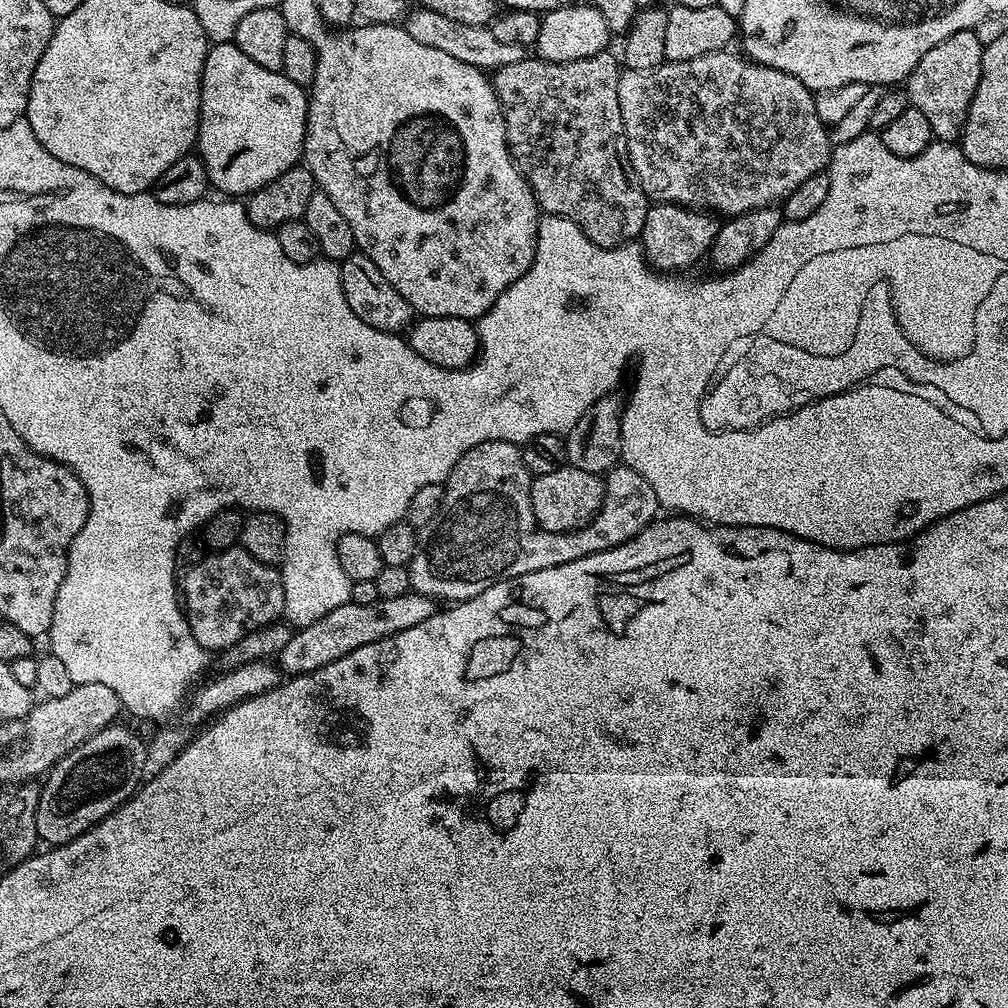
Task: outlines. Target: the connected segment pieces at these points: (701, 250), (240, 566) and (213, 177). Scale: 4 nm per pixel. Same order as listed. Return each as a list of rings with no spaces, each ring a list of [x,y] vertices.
[[[653,203],[646,214],[642,233],[642,247],[653,269],[668,274],[680,274],[691,264],[709,255],[712,240],[718,234],[721,221],[707,210],[684,208],[680,204]]]
[[[237,546],[235,548],[227,548],[221,552],[205,554],[198,563],[191,565],[187,571],[188,573],[186,573],[185,576],[183,573],[182,576],[182,607],[188,617],[188,625],[194,634],[194,638],[198,638],[198,642],[205,648],[205,650],[213,650],[212,648],[223,650],[229,648],[230,646],[234,646],[234,642],[238,642],[242,638],[246,638],[254,630],[258,630],[262,626],[277,623],[277,621],[284,616],[284,580],[280,577],[280,568],[258,562],[258,558],[254,558],[244,548]]]
[[[234,42],[212,44],[209,47],[206,54],[206,62],[204,63],[204,73],[202,74],[202,86],[200,87],[200,133],[196,136],[196,143],[200,161],[206,166],[209,185],[215,191],[216,188],[220,191],[217,193],[223,194],[228,198],[247,198],[262,186],[274,182],[274,178],[286,174],[286,170],[297,167],[304,155],[304,139],[306,138],[307,125],[308,92],[302,86],[298,86],[298,82],[290,82],[290,78],[286,78],[281,71],[275,72],[274,70],[266,70],[266,66],[258,66],[258,62],[246,58],[246,54],[242,54],[242,50],[238,50],[238,46]]]

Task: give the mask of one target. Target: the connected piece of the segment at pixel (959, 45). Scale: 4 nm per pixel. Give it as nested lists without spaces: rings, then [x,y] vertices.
[[[975,31],[950,34],[934,50],[926,50],[907,78],[906,91],[911,107],[922,110],[923,116],[930,121],[933,137],[940,142],[956,142],[964,131],[966,114],[982,74],[982,54],[984,46],[980,44]]]

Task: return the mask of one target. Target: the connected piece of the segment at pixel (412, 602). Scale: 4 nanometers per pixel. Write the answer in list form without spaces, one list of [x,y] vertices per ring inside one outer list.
[[[411,590],[398,594],[398,598],[378,599],[370,605],[343,604],[338,606],[338,610],[330,610],[330,614],[318,618],[318,622],[310,622],[310,626],[293,631],[290,642],[286,642],[286,647],[280,651],[279,671],[294,677],[330,666],[330,662],[338,662],[338,658],[346,658],[346,654],[370,646],[370,642],[382,642],[394,634],[402,634],[402,630],[410,630],[410,626],[418,626],[418,622],[426,622],[426,618],[437,610],[437,601],[431,596]]]

